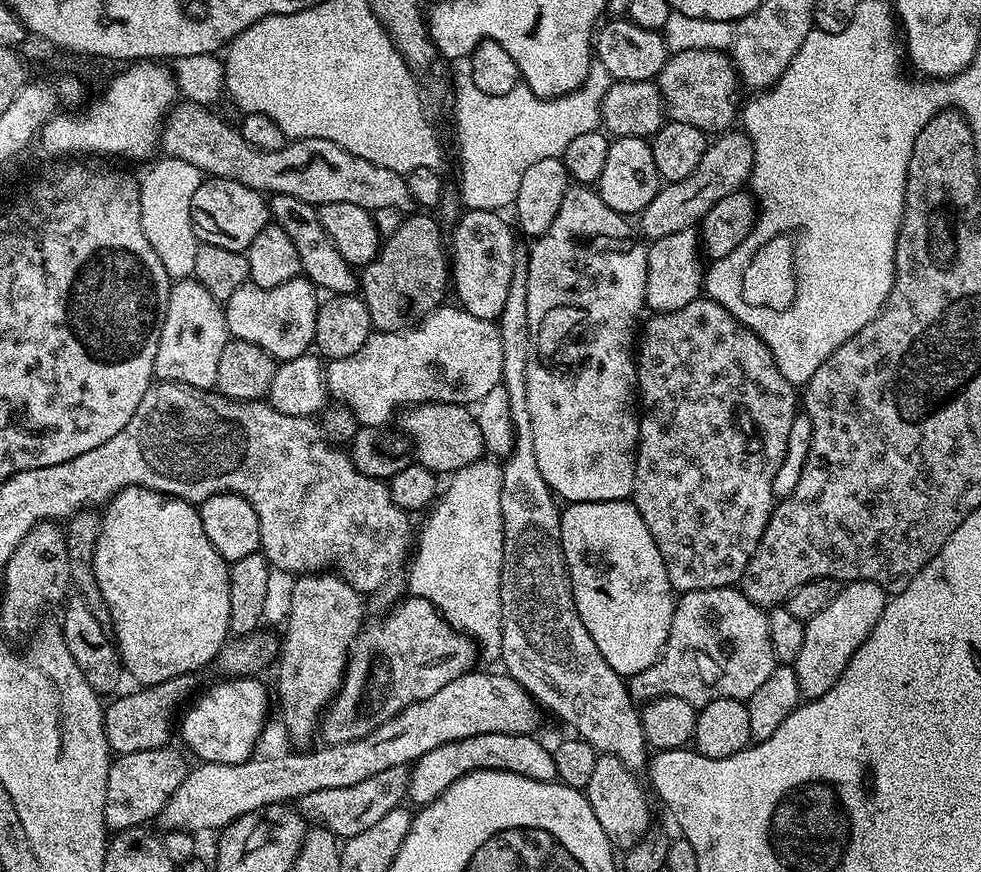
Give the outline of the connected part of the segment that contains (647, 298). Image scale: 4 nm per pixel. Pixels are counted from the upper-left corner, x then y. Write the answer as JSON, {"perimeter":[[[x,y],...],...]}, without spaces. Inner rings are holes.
{"perimeter":[[[693,229],[678,230],[678,234],[666,234],[666,238],[651,241],[647,249],[644,303],[649,309],[652,308],[653,313],[682,310],[682,306],[690,306],[690,302],[701,299],[706,264],[702,259],[699,235]]]}

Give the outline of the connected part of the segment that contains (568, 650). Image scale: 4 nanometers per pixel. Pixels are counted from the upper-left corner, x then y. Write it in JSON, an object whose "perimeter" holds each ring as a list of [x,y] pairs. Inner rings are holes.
{"perimeter":[[[518,258],[514,262],[514,278],[510,278],[510,291],[506,294],[506,306],[498,321],[502,342],[502,383],[510,398],[510,418],[516,431],[516,441],[512,453],[502,464],[502,526],[504,527],[504,553],[502,554],[502,578],[500,597],[502,598],[502,646],[500,660],[502,668],[513,676],[537,705],[549,708],[560,720],[565,720],[573,728],[575,735],[585,740],[597,753],[618,758],[626,767],[640,770],[650,759],[650,745],[644,737],[642,722],[637,705],[628,693],[625,677],[610,670],[610,662],[602,658],[590,630],[582,626],[578,606],[574,602],[572,580],[568,577],[568,567],[564,561],[562,538],[560,537],[560,513],[557,497],[538,470],[538,460],[534,458],[534,436],[530,430],[530,408],[526,406],[526,378],[532,340],[528,336],[528,307],[526,306],[526,282],[528,281],[527,259]]]}

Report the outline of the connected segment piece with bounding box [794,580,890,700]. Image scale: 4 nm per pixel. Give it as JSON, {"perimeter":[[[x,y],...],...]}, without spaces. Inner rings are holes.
{"perimeter":[[[853,580],[841,587],[838,598],[834,598],[830,606],[818,610],[818,614],[805,623],[806,638],[802,641],[802,650],[794,665],[801,697],[817,700],[835,686],[846,666],[850,666],[850,658],[858,654],[858,646],[862,646],[862,642],[870,638],[870,630],[878,626],[878,618],[882,618],[882,610],[889,599],[889,593],[882,586],[865,580]]]}

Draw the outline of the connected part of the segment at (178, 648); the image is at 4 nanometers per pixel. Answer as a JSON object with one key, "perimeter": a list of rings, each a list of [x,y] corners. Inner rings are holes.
{"perimeter":[[[124,488],[123,491],[116,493],[111,500],[108,501],[100,516],[100,533],[98,534],[98,542],[94,546],[94,578],[98,578],[98,590],[102,590],[102,598],[104,599],[104,607],[110,610],[110,618],[112,619],[111,635],[114,637],[116,651],[120,654],[120,663],[123,671],[128,672],[137,681],[140,686],[149,684],[161,684],[170,678],[178,678],[179,676],[191,676],[199,673],[199,668],[204,668],[208,663],[215,661],[219,657],[222,649],[225,647],[226,641],[229,639],[228,623],[230,622],[230,582],[228,581],[229,561],[224,560],[218,554],[218,550],[214,550],[214,546],[210,546],[210,538],[206,538],[206,530],[202,530],[202,518],[200,517],[199,507],[195,504],[190,504],[186,500],[179,500],[177,496],[167,496],[161,492],[155,492],[149,488]]]}

